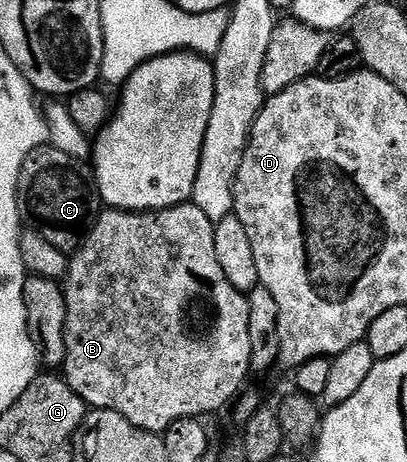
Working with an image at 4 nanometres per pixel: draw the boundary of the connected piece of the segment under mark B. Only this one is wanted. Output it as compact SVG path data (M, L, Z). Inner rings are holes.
M194 202L182 203L180 207L170 207L164 211L116 211L107 209L100 214L94 227L87 233L86 242L69 259L65 280L67 293L67 329L65 345L67 360L63 362L62 374L72 389L86 401L88 408L121 413L133 425L146 431L165 433L173 421L208 417L222 407L230 408L240 398L247 378L253 375L251 358L253 341L249 335L249 301L247 295L238 291L225 275L225 269L217 259L215 248L215 223Z

